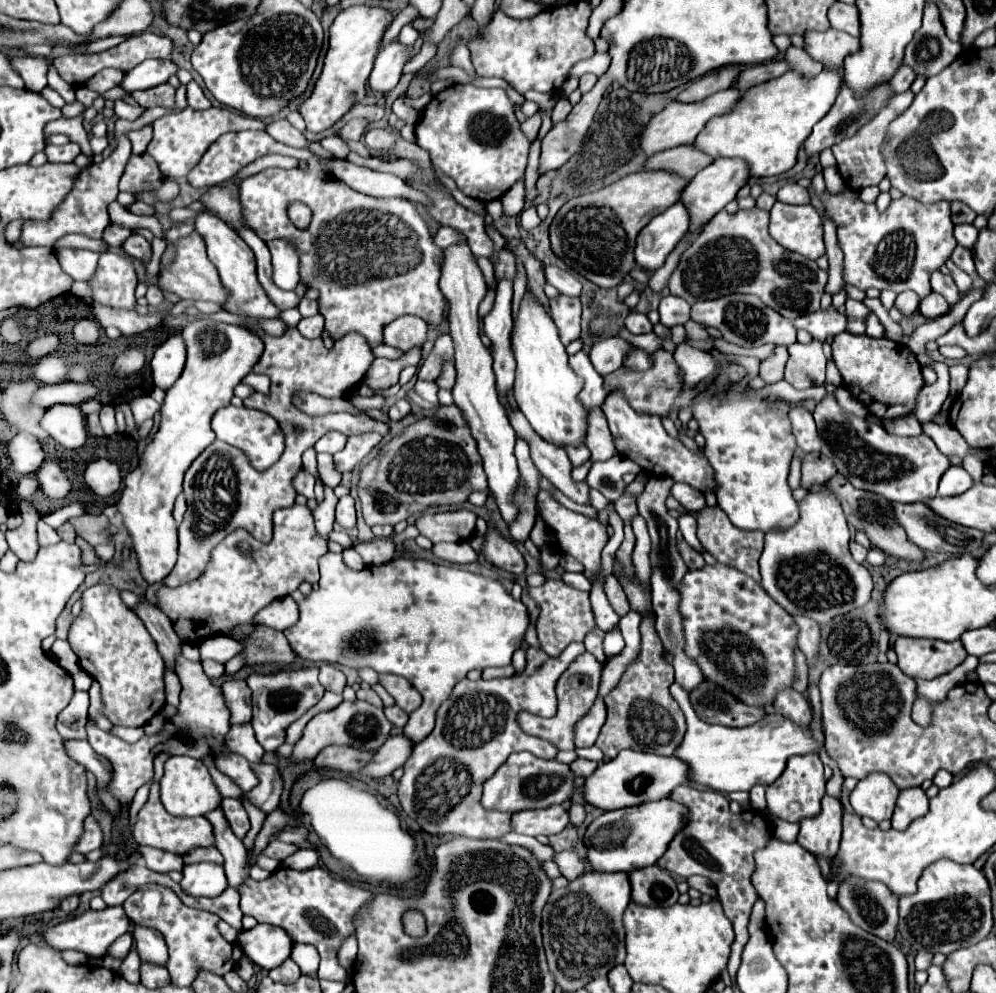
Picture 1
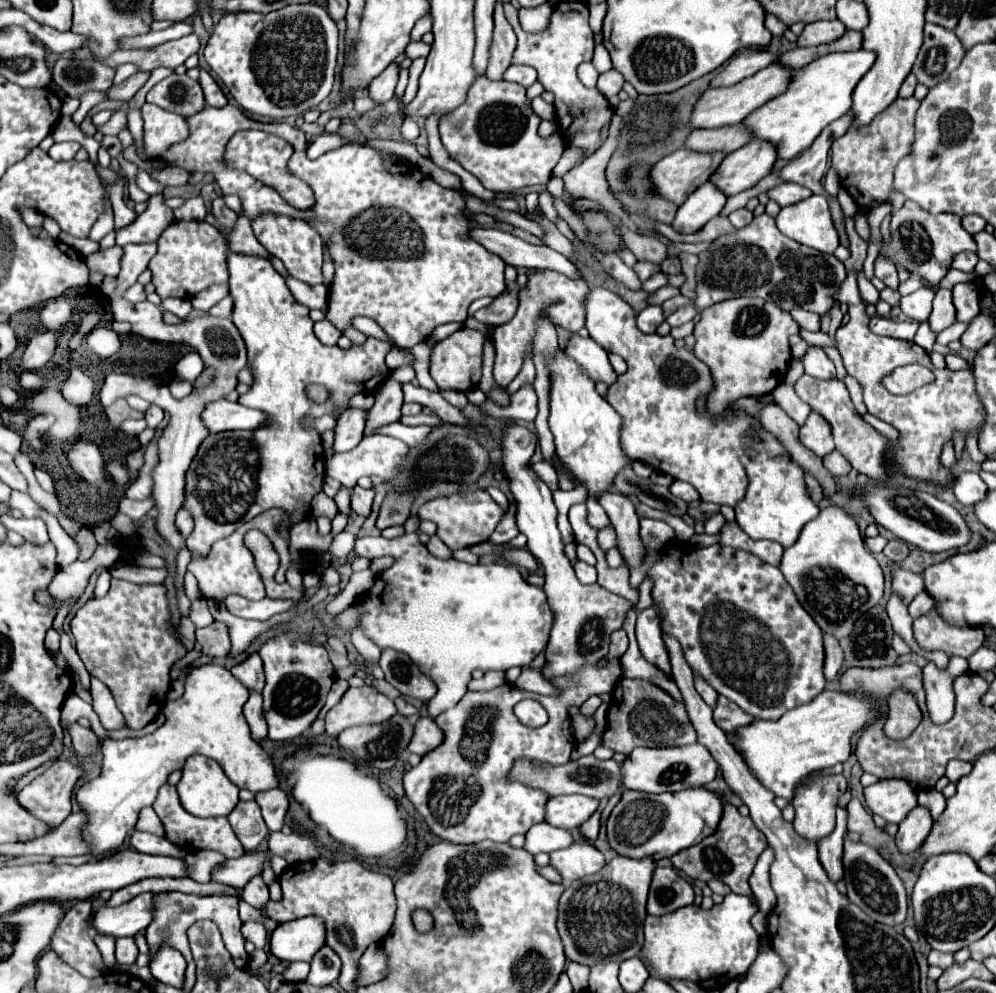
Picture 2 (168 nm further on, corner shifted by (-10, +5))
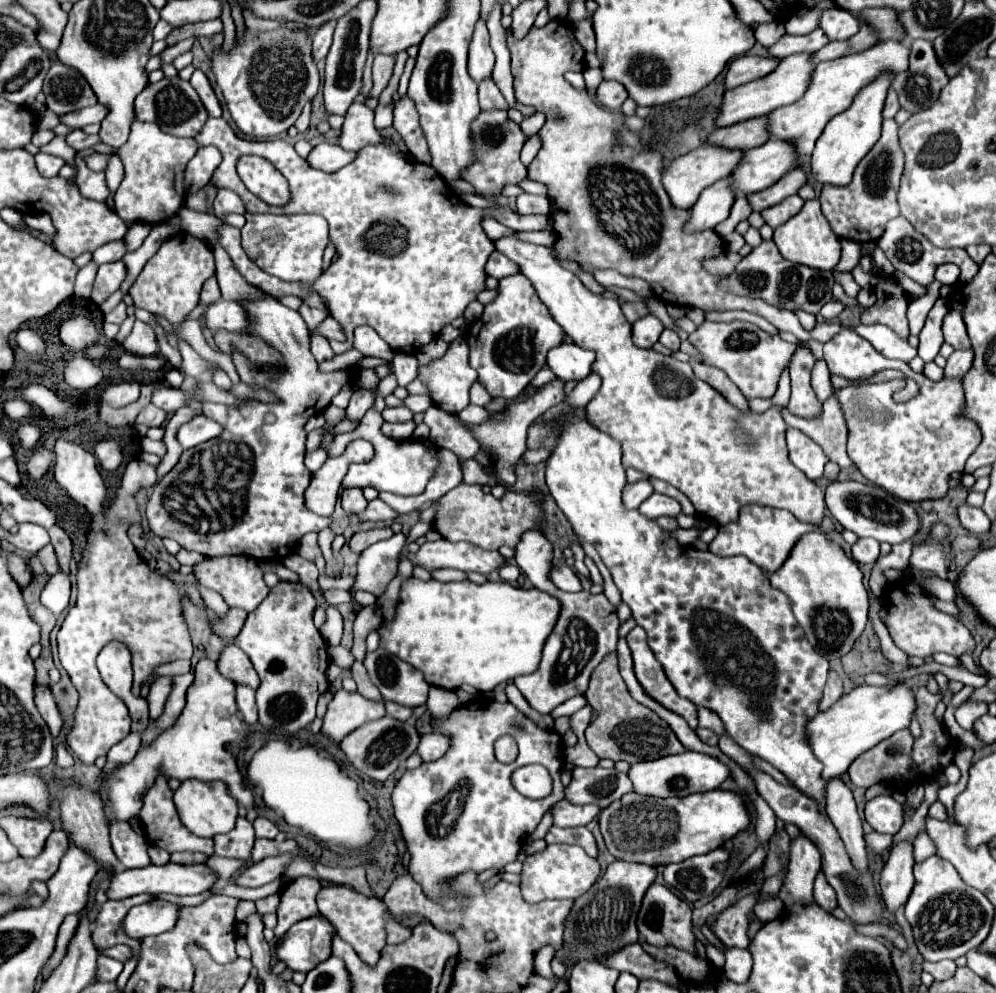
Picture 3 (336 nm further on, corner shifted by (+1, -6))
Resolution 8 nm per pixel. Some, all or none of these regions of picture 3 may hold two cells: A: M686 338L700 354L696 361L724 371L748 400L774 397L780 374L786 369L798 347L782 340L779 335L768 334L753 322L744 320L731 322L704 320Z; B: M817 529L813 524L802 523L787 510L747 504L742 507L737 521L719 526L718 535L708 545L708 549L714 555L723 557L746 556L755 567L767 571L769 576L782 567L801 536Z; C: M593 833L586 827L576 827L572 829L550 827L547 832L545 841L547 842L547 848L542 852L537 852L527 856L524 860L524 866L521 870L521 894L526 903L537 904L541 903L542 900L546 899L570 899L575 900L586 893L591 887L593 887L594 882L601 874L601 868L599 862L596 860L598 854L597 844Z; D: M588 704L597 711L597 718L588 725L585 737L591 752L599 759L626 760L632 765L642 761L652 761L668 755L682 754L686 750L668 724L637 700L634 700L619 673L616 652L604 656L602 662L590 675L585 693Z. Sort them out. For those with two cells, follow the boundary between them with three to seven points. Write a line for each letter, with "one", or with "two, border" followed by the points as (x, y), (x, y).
A: one
B: one
C: two, border (547, 845), (551, 843), (575, 844), (579, 845), (590, 856), (595, 857)
D: one

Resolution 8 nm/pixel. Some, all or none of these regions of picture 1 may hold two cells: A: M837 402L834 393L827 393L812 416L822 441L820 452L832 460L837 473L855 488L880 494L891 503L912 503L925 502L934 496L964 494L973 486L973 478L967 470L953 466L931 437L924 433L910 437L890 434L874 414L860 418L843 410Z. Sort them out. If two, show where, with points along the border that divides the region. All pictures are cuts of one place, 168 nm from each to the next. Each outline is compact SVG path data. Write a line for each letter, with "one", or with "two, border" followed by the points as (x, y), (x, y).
A: two, border (951, 464), (938, 481), (938, 495)

